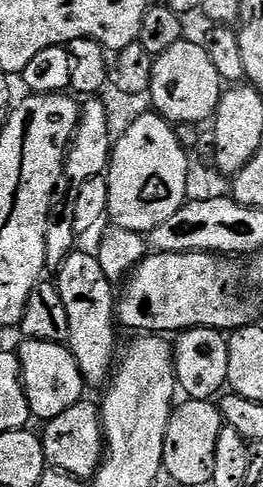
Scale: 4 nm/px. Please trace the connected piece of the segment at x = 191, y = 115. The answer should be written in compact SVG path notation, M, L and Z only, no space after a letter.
M184 39L173 43L169 51L155 58L153 75L151 76L151 103L154 112L159 116L179 124L199 125L203 121L210 122L219 106L219 98L225 92L225 83L217 75L217 67L213 67L213 59L205 51L198 40Z

